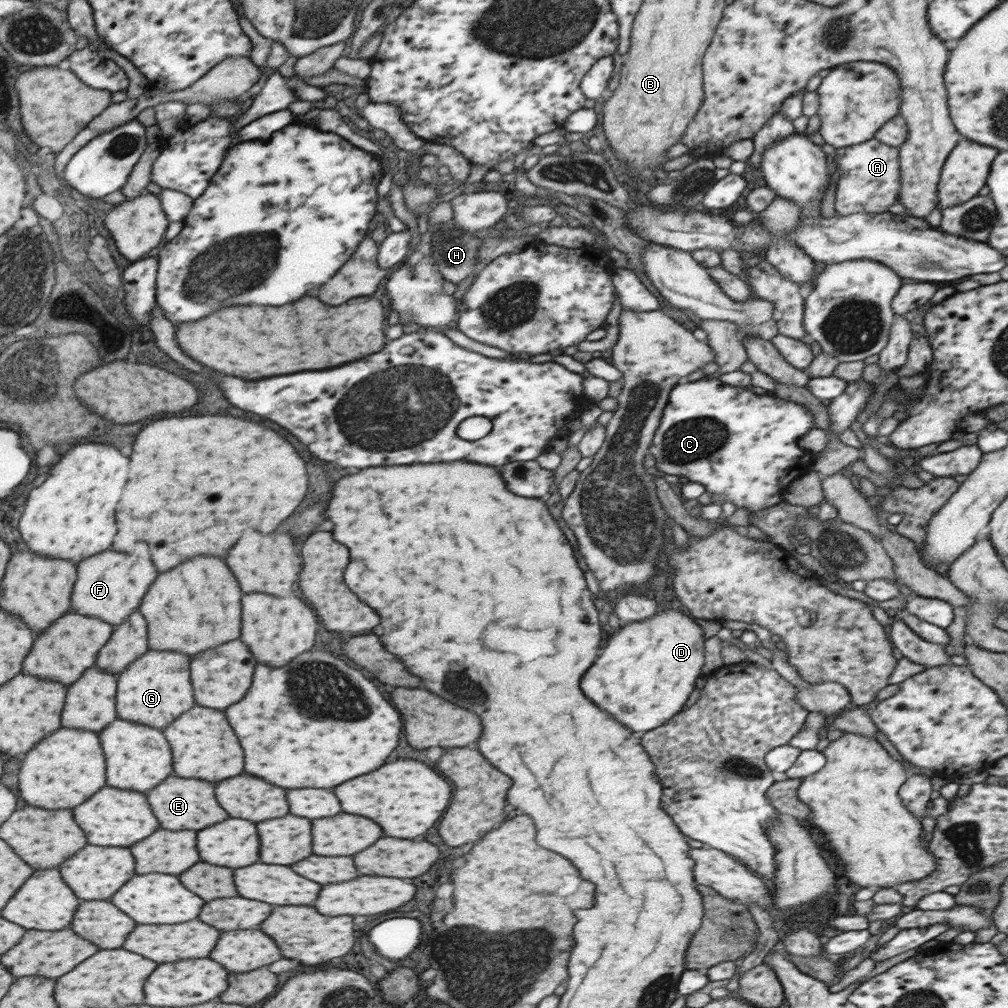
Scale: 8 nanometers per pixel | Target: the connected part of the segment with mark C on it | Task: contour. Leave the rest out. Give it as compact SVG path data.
M717 375L705 376L696 382L684 380L672 388L649 454L654 457L655 467L662 475L674 474L685 481L702 484L714 504L722 506L728 501L737 508L758 512L782 502L781 492L811 469L814 453L800 448L799 440L812 429L814 416L802 404L775 395L758 396L751 388L723 384Z

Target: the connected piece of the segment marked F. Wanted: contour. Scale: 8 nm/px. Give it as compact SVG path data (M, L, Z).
M144 542L140 544L140 552L134 550L132 554L100 552L100 556L92 556L92 560L84 560L84 564L78 564L78 580L72 592L74 612L108 620L108 624L113 627L119 626L140 606L156 576L158 572L154 570L148 544Z

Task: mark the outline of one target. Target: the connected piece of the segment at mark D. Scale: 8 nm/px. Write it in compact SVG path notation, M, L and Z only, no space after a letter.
M679 609L658 611L644 622L624 624L584 674L582 692L600 708L616 716L632 732L643 734L666 724L678 714L701 675L704 630Z

